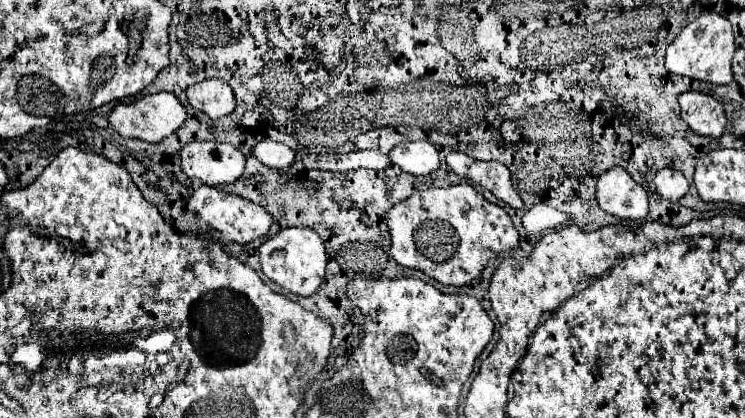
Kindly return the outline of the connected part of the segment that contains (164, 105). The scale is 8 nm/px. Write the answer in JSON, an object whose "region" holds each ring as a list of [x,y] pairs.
{"region":[[[170,92],[148,94],[132,104],[116,104],[108,114],[108,124],[124,138],[138,138],[144,142],[160,142],[170,136],[186,120],[186,110],[180,100]]]}

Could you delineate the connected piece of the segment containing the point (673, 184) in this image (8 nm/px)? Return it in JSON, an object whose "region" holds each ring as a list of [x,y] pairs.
{"region":[[[672,168],[658,170],[654,176],[654,186],[662,198],[672,202],[678,202],[688,192],[688,180],[684,178],[682,172]]]}

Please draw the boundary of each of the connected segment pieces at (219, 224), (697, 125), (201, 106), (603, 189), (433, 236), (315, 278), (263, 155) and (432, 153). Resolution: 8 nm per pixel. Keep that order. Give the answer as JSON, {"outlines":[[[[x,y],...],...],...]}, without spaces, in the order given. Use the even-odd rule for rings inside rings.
{"outlines":[[[[198,186],[192,190],[190,198],[186,200],[186,212],[194,212],[204,224],[208,224],[212,230],[220,232],[220,240],[222,242],[238,242],[238,244],[248,244],[260,236],[264,236],[272,224],[272,218],[270,214],[250,202],[250,200],[244,200],[240,196],[234,196],[234,194],[226,194],[214,186]]],[[[684,92],[680,94],[680,110],[684,122],[702,136],[718,138],[726,128],[724,106],[708,94]]],[[[208,78],[188,86],[186,96],[196,110],[206,112],[212,120],[222,118],[234,110],[232,88],[220,78]]],[[[620,166],[598,176],[596,200],[606,214],[618,218],[646,218],[648,214],[646,190]]],[[[464,182],[448,188],[428,188],[414,192],[410,198],[398,202],[386,214],[386,226],[390,230],[390,240],[392,240],[390,254],[400,266],[422,270],[430,278],[450,286],[470,284],[472,280],[480,278],[482,270],[492,258],[498,258],[502,252],[508,254],[520,248],[520,236],[506,210],[496,204],[490,204],[482,194],[478,194],[470,184]]],[[[284,228],[276,236],[266,240],[258,252],[260,252],[262,272],[280,288],[292,294],[312,296],[324,282],[324,270],[326,270],[328,258],[320,236],[310,228]]],[[[262,140],[252,148],[252,156],[270,168],[288,168],[294,162],[294,150],[286,144]]],[[[424,140],[400,142],[390,150],[390,162],[414,176],[426,176],[440,166],[438,150]]]]}

